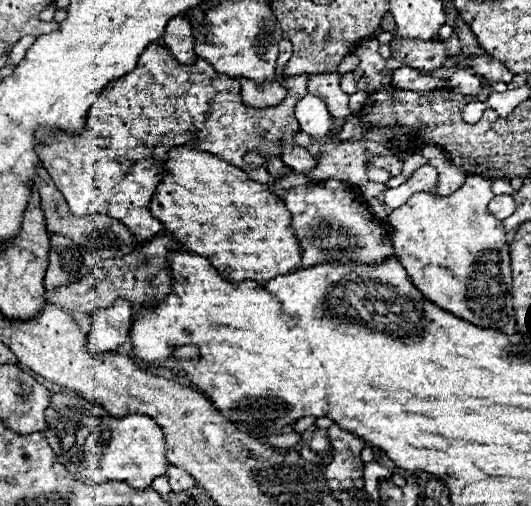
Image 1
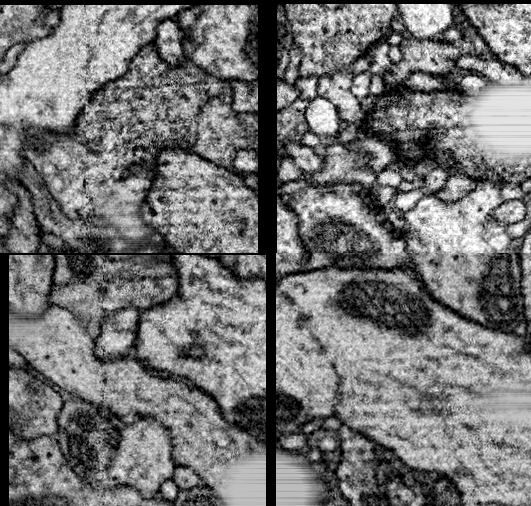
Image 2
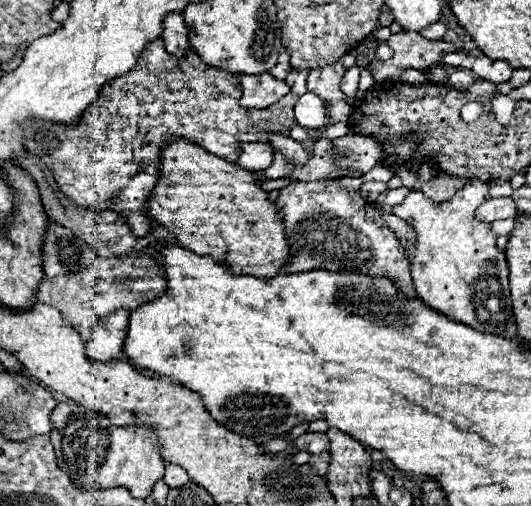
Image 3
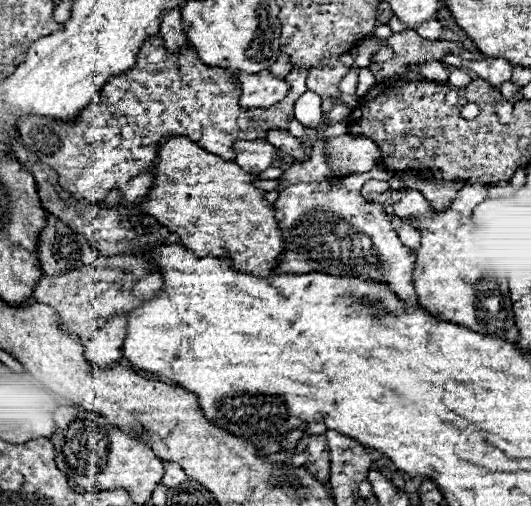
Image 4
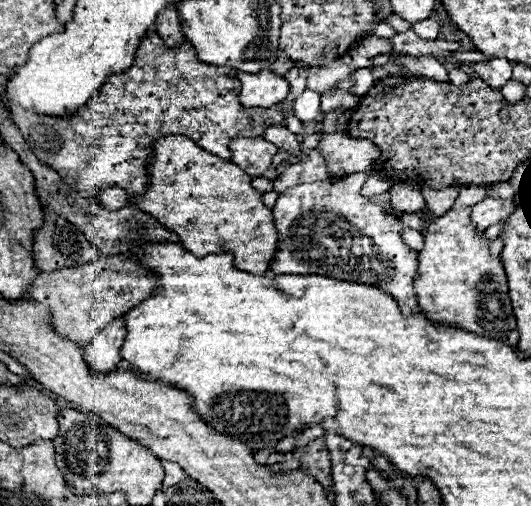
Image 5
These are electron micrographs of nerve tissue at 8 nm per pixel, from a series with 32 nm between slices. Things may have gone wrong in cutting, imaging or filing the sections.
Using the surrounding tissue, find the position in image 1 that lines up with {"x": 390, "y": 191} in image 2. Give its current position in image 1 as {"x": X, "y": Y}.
{"x": 379, "y": 187}

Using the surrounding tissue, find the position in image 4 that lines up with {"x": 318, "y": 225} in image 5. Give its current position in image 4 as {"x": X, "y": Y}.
{"x": 318, "y": 225}

